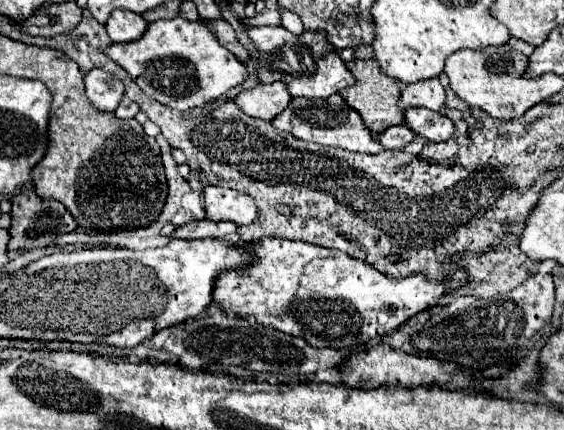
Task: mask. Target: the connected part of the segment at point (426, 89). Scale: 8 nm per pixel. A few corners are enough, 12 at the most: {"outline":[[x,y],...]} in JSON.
{"outline":[[436,77],[406,85],[406,109],[444,111],[446,91]]}

